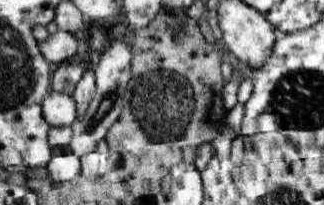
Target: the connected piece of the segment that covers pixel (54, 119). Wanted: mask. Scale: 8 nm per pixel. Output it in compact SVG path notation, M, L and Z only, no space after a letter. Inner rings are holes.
M53 91L42 101L42 116L51 126L69 126L78 118L77 104L70 94Z

